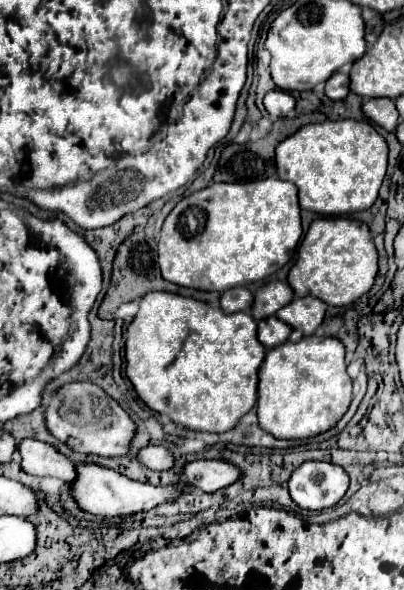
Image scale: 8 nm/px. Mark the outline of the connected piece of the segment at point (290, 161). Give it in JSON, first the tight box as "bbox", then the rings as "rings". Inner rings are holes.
{"bbox":[276,119,388,215],"rings":[[[342,119],[304,125],[276,147],[276,173],[298,187],[300,207],[318,215],[370,209],[386,175],[388,145],[366,121]]]}

